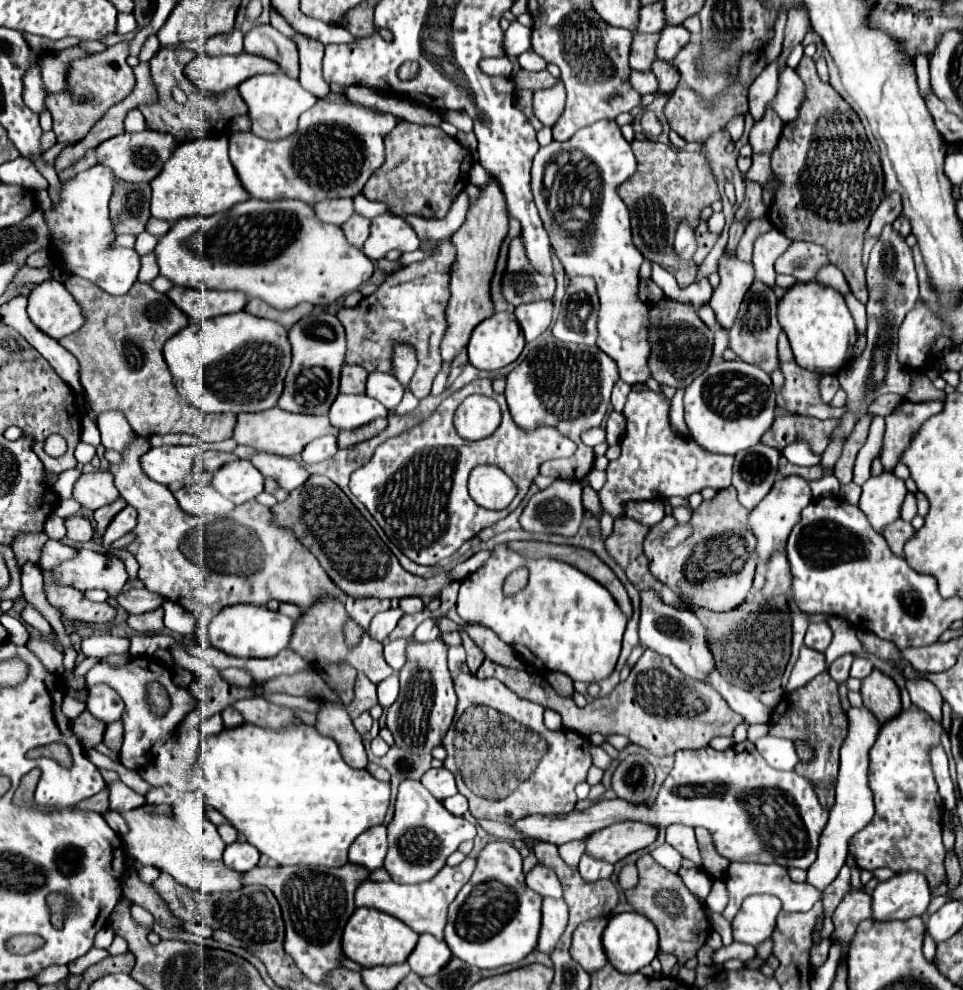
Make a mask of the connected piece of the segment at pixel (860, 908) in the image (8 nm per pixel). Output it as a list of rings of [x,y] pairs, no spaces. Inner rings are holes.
[[[851,887],[851,891],[847,891],[847,895],[843,897],[843,901],[839,903],[839,907],[831,917],[835,923],[835,933],[831,935],[831,939],[841,941],[843,957],[847,953],[849,941],[855,935],[857,923],[867,917],[871,917],[871,895],[865,889]]]

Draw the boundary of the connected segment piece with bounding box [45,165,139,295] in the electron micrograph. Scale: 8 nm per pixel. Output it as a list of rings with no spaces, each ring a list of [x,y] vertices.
[[[95,165],[87,171],[77,173],[75,177],[61,181],[59,185],[59,203],[51,205],[45,211],[45,221],[47,227],[51,231],[51,249],[59,253],[57,263],[65,265],[65,271],[77,277],[83,277],[91,283],[95,283],[99,289],[103,289],[109,295],[125,295],[131,285],[137,281],[137,273],[139,273],[139,255],[133,249],[125,249],[115,245],[115,233],[113,233],[113,223],[107,217],[107,205],[113,193],[113,183],[117,177],[113,175],[113,171],[109,171],[103,165]]]

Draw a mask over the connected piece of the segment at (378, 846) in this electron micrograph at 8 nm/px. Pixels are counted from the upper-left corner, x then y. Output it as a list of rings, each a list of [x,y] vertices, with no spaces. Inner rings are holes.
[[[371,827],[363,831],[349,847],[349,861],[367,867],[369,871],[383,867],[383,859],[387,853],[387,827]]]

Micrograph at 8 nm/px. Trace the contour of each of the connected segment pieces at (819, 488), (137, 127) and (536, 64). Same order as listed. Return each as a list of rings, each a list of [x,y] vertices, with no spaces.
[[[833,475],[823,477],[819,481],[811,481],[811,491],[813,491],[813,497],[831,497],[831,495],[837,495],[839,493],[839,481]]]
[[[133,109],[125,117],[125,131],[135,133],[146,129],[145,119],[139,109]]]
[[[533,49],[525,51],[523,55],[519,55],[519,65],[523,69],[527,69],[527,71],[539,71],[541,67],[547,67],[547,63]]]

